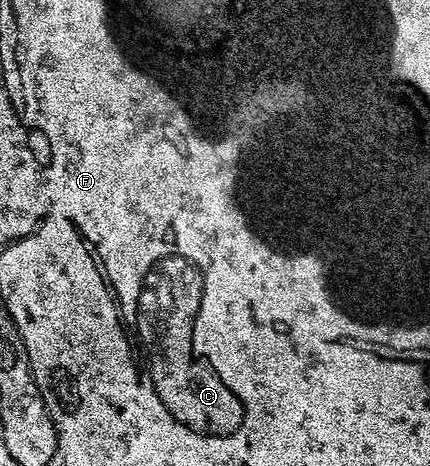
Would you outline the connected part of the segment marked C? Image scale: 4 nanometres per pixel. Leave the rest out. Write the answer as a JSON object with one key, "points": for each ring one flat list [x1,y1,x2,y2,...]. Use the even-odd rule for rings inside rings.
{"points":[[167,250,167,254,159,254,159,258,143,270,143,278,139,278,139,286,135,286,135,306,131,306,131,322,123,326,123,342,127,342,127,350,131,350,135,382,143,382,143,386,155,394,155,402,163,406,163,414,167,414,175,426,183,426,187,434,195,434,195,438,223,442,223,438,235,438,239,430,247,430,247,414,251,414,251,410,247,410,247,402,243,402,243,394,219,374,215,354,203,354,203,350,199,350,195,330,199,330,203,298,207,298,207,270,203,270,191,254,183,254,183,250]]}

